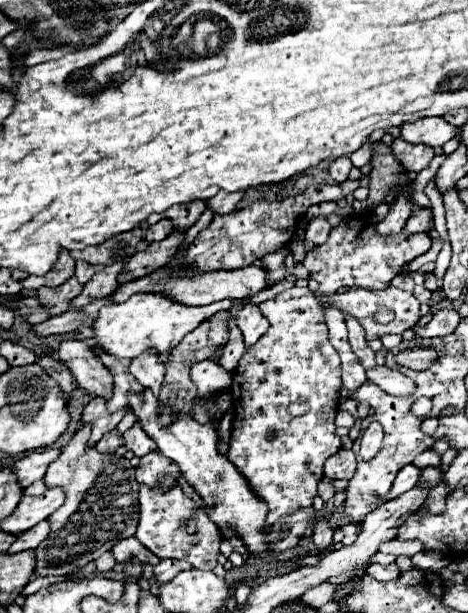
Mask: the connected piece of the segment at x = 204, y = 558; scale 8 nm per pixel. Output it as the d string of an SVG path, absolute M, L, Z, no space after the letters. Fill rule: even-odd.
M174 483L168 491L162 491L158 485L140 485L140 521L134 537L160 559L184 559L196 569L214 569L218 565L216 559L220 553L220 541L223 540L219 527L196 507L192 499L184 495L178 483ZM190 523L196 525L194 533L188 531Z

